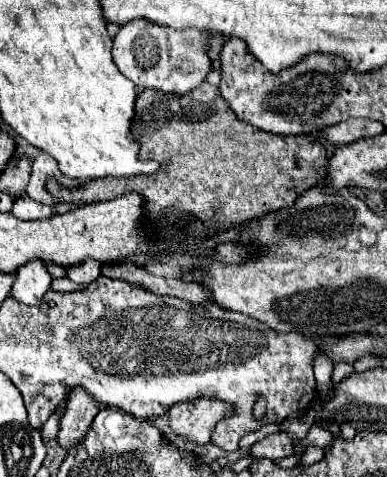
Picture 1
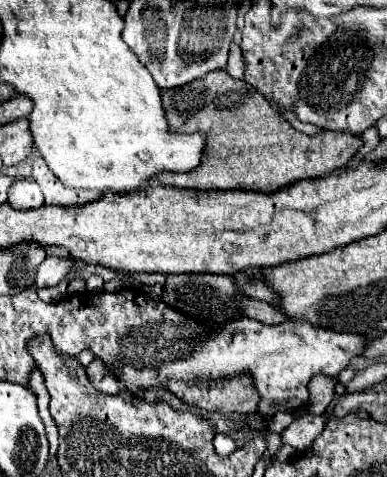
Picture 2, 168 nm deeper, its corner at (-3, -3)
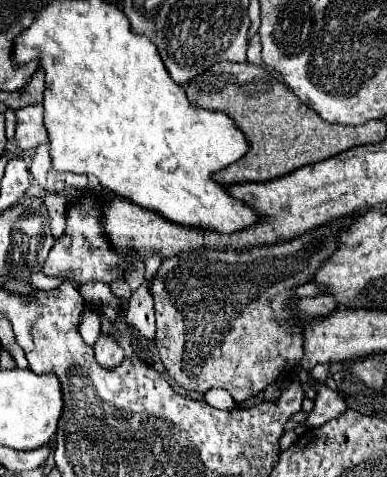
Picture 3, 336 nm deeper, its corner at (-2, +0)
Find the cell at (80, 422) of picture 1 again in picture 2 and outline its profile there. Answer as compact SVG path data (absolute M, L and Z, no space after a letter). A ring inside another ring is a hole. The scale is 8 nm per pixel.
M92 360L92 362L86 366L86 374L88 374L88 380L92 382L92 386L94 386L96 390L100 390L102 394L114 396L116 392L120 392L120 382L118 382L118 378L116 378L100 360Z

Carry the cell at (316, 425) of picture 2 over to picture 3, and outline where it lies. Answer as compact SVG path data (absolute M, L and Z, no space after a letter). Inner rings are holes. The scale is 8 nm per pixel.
M313 381L313 389L317 391L317 397L313 411L305 421L307 427L321 427L323 423L335 419L335 415L343 415L343 411L347 411L347 403L337 391L331 391L327 385L321 385L317 381Z

